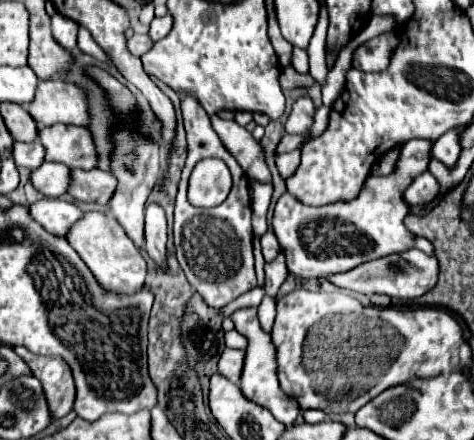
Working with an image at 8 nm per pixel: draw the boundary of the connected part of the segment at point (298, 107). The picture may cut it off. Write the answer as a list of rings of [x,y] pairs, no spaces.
[[[301,96],[293,102],[293,110],[285,122],[285,130],[289,134],[301,134],[305,136],[305,140],[301,142],[299,148],[303,148],[303,144],[307,142],[309,138],[309,132],[311,132],[311,126],[315,122],[315,104],[309,96]]]

